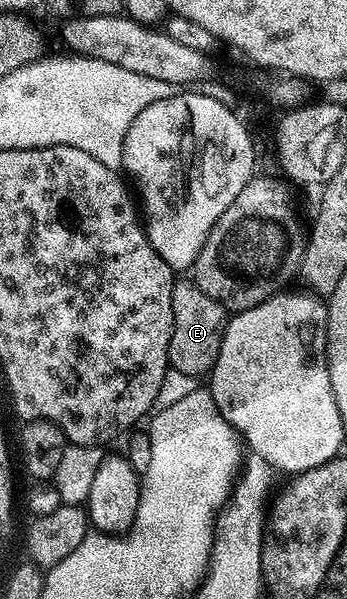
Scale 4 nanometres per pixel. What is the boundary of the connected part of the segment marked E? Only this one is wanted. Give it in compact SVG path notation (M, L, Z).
M175 282L172 289L172 333L170 334L170 367L182 375L205 376L214 368L220 349L222 330L226 328L226 308L212 301L194 282Z

